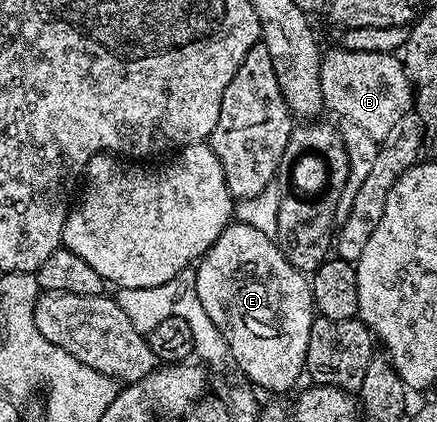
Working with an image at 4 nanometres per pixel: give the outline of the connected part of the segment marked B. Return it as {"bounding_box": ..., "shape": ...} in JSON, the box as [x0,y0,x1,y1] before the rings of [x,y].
{"bounding_box":[320,49,414,141],"shape":[[[337,49],[320,60],[320,84],[324,106],[330,112],[362,125],[370,137],[384,141],[414,103],[414,88],[404,64],[395,54],[383,51]]]}

